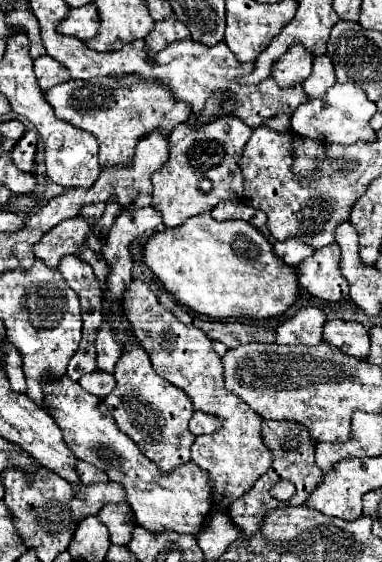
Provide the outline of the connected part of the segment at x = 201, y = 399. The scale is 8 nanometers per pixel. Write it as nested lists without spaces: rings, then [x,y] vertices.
[[[133,279],[131,285],[125,287],[121,305],[125,317],[133,323],[135,337],[147,351],[157,375],[177,385],[191,399],[195,411],[223,419],[223,425],[215,433],[195,439],[191,447],[191,461],[203,469],[213,483],[211,505],[229,509],[229,505],[247,493],[249,487],[253,487],[271,465],[271,451],[265,449],[263,437],[259,435],[259,421],[263,419],[249,409],[247,403],[239,401],[239,397],[225,393],[223,363],[213,351],[213,341],[199,329],[187,327],[173,313],[169,313],[143,281]]]

